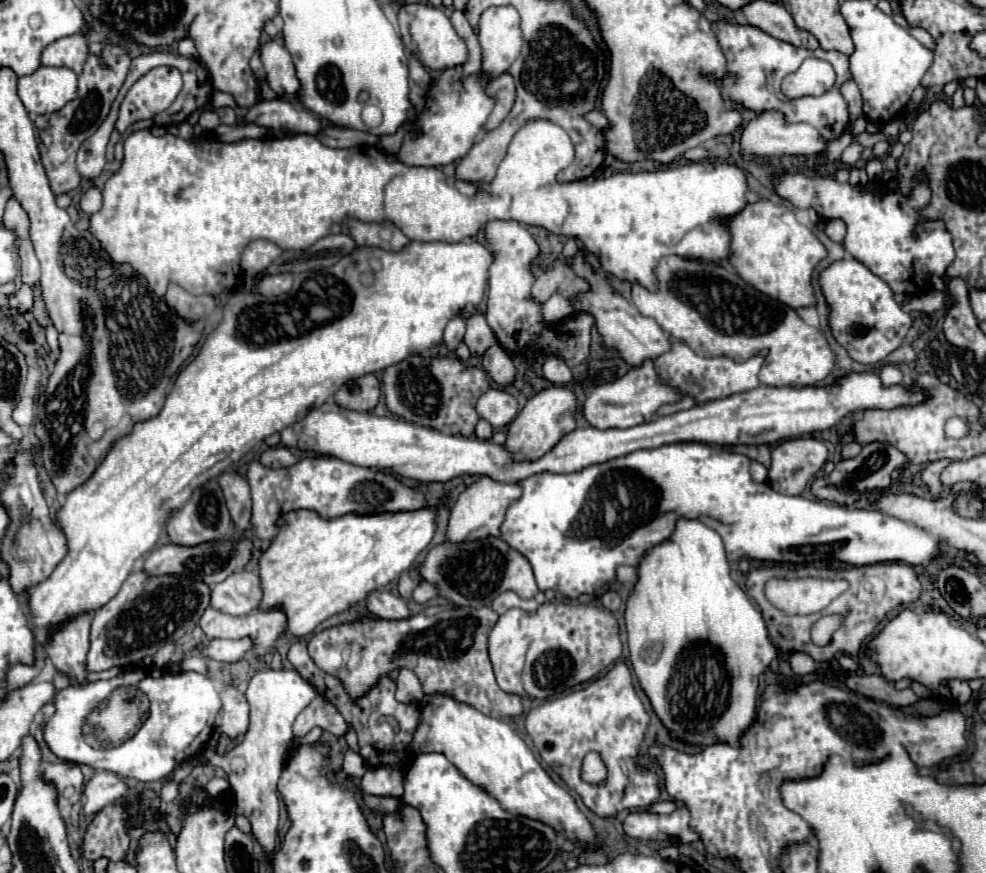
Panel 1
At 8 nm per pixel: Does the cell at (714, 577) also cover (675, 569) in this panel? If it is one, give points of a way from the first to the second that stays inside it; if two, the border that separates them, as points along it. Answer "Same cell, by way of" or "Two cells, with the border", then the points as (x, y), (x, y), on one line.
Same cell, by way of (695, 569)

